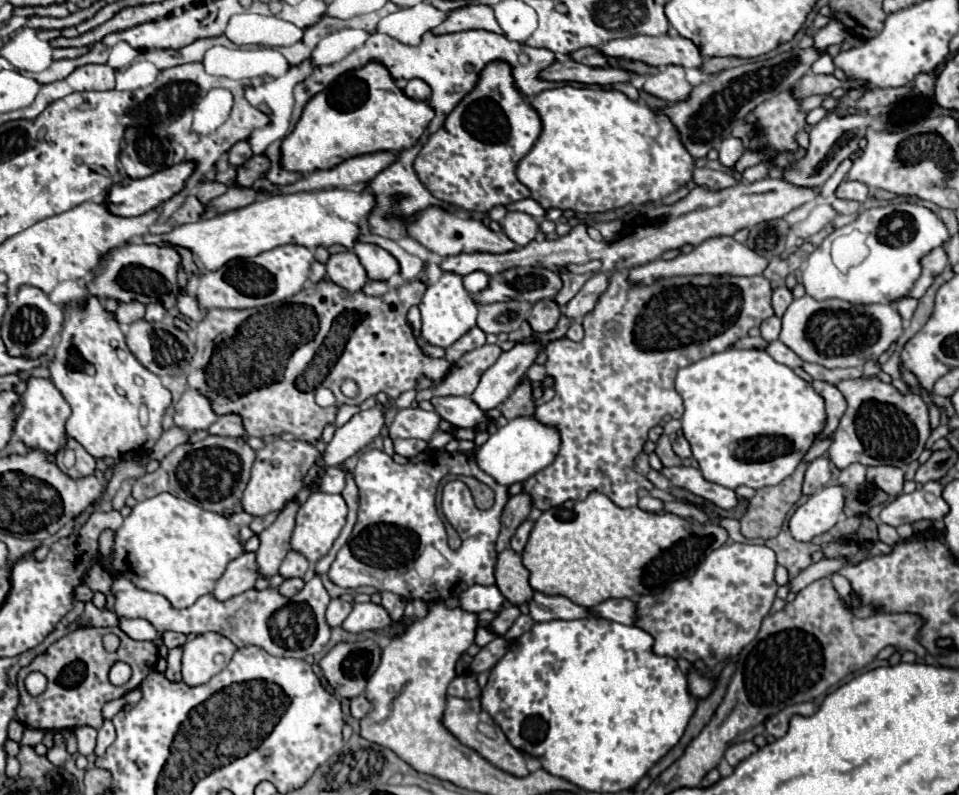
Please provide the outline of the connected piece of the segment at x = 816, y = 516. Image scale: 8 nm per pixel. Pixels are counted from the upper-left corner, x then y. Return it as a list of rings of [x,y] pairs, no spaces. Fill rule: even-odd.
[[[828,484],[816,494],[808,496],[808,500],[796,508],[792,514],[788,528],[796,540],[812,540],[828,532],[836,522],[844,508],[844,490],[836,484]]]

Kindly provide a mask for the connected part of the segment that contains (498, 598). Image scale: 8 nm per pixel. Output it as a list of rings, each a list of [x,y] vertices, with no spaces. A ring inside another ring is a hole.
[[[474,584],[460,594],[460,606],[468,612],[480,612],[480,610],[498,612],[504,606],[504,602],[506,602],[506,598],[502,596],[502,592],[496,586]],[[484,606],[488,606],[488,608],[484,608]]]

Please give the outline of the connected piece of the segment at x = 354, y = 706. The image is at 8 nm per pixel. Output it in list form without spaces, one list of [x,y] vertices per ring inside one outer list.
[[[356,696],[356,698],[352,698],[352,702],[350,702],[350,710],[352,710],[352,716],[354,716],[356,720],[360,720],[362,716],[368,714],[370,702],[368,702],[364,696]]]

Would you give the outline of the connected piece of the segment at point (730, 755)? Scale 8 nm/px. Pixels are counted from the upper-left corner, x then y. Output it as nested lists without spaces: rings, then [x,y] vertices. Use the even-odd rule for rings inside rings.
[[[740,742],[740,744],[732,744],[728,750],[726,750],[726,754],[724,754],[724,758],[726,758],[726,762],[730,764],[730,766],[738,766],[742,760],[746,760],[750,754],[754,754],[754,752],[758,752],[758,746],[754,744],[754,742]]]

